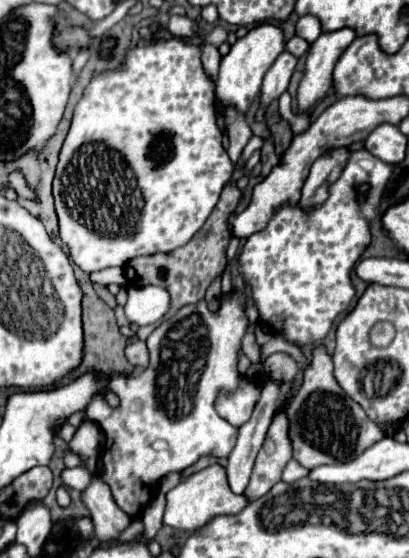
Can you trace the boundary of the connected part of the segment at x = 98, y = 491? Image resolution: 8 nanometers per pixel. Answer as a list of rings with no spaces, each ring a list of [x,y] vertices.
[[[94,475],[88,487],[80,493],[80,499],[92,515],[96,537],[102,541],[118,537],[132,521],[130,515],[116,505],[110,487],[98,475]]]

